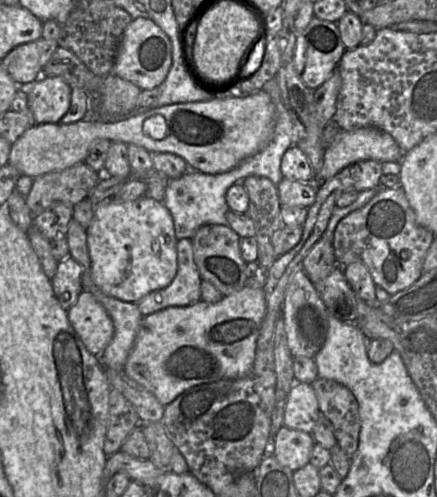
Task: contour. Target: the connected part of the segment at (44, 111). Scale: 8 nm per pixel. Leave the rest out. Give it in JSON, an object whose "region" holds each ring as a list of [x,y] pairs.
{"region":[[[42,76],[28,86],[28,107],[36,125],[59,123],[70,107],[71,91],[58,76]]]}

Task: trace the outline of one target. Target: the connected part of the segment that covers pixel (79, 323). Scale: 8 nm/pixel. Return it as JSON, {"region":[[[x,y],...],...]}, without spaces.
{"region":[[[83,290],[67,315],[87,350],[100,356],[114,336],[114,324],[104,306]]]}

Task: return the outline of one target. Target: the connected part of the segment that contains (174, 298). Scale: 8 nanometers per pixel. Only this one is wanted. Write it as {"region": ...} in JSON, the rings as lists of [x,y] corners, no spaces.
{"region":[[[192,239],[177,241],[177,273],[169,285],[143,297],[138,308],[144,316],[171,306],[190,306],[201,300],[202,278],[194,261]]]}

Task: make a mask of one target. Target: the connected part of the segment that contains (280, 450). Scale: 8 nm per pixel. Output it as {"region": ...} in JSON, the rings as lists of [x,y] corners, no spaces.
{"region":[[[283,425],[272,440],[272,455],[294,472],[309,463],[314,445],[311,433]]]}

